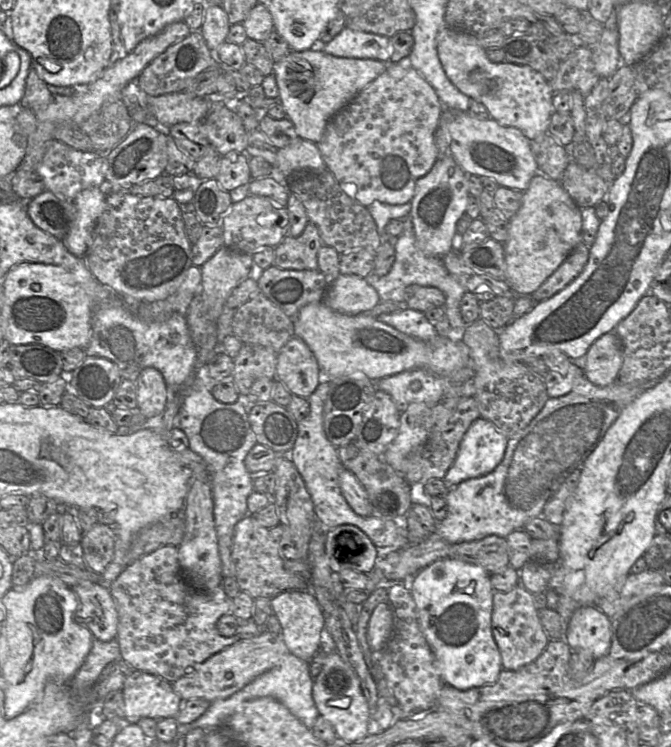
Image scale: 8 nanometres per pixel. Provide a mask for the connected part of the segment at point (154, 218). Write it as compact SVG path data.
M108 193L86 262L93 276L127 303L153 303L175 293L192 264L181 205L172 198Z

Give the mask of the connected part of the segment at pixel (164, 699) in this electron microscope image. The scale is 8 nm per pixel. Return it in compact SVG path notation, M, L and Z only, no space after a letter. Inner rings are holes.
M139 670L126 676L121 691L125 723L136 724L144 717L175 718L183 704L172 683Z

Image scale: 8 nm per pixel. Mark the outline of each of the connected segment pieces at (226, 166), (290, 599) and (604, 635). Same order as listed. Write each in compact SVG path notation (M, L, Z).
M246 154L221 157L220 170L214 178L226 191L248 185L251 178L249 157Z
M307 589L289 590L271 598L272 614L275 614L281 625L281 637L290 653L309 662L321 647L323 641L324 615L314 596Z
M582 606L566 624L564 639L572 650L588 650L599 659L610 650L611 621L597 607Z

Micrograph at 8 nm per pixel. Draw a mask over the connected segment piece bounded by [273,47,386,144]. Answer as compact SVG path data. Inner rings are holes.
M315 47L306 51L291 51L281 61L274 63L273 74L279 89L279 100L297 136L318 144L328 122L385 68L385 62L336 57L324 52L321 47Z

